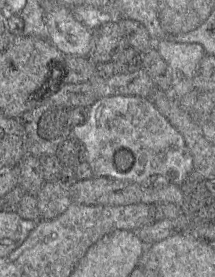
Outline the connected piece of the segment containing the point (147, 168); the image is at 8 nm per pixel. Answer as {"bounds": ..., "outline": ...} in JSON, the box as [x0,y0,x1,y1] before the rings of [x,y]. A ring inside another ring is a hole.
{"bounds":[72,95,193,186],"outline":[[[114,95],[98,98],[90,107],[87,120],[72,126],[72,135],[86,150],[86,161],[94,176],[107,176],[144,186],[180,186],[193,172],[193,157],[182,134],[162,115],[154,103],[140,96]]]}

